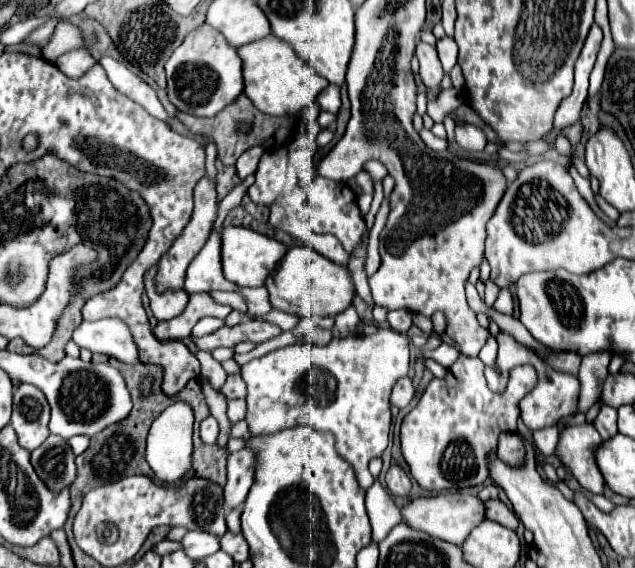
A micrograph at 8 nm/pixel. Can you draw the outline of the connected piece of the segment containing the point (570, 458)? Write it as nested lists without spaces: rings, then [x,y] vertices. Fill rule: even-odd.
[[[592,424],[568,426],[560,432],[556,444],[556,458],[566,466],[574,478],[594,494],[602,494],[604,478],[594,462],[594,448],[602,442]]]

